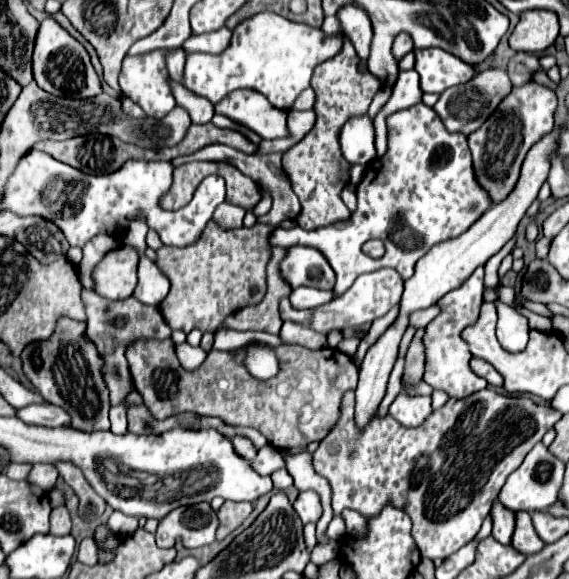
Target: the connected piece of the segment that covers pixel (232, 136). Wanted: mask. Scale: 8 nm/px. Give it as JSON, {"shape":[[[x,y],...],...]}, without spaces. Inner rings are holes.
{"shape":[[[212,122],[208,124],[192,124],[184,136],[184,140],[174,146],[174,148],[164,148],[160,150],[158,154],[162,154],[162,158],[166,160],[172,160],[176,156],[182,156],[182,154],[192,154],[208,144],[230,144],[232,148],[236,150],[242,150],[246,154],[252,154],[256,150],[256,144],[252,144],[248,138],[244,138],[240,132],[234,132],[234,130],[222,130],[222,128],[216,128]]]}

